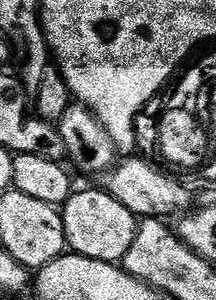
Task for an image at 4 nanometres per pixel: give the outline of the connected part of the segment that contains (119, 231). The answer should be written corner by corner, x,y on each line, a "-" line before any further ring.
78,188
60,206
59,212
63,219
65,243
70,253
78,253
96,261
121,263
124,262
127,251
131,251
131,243
135,243
139,219
104,188

